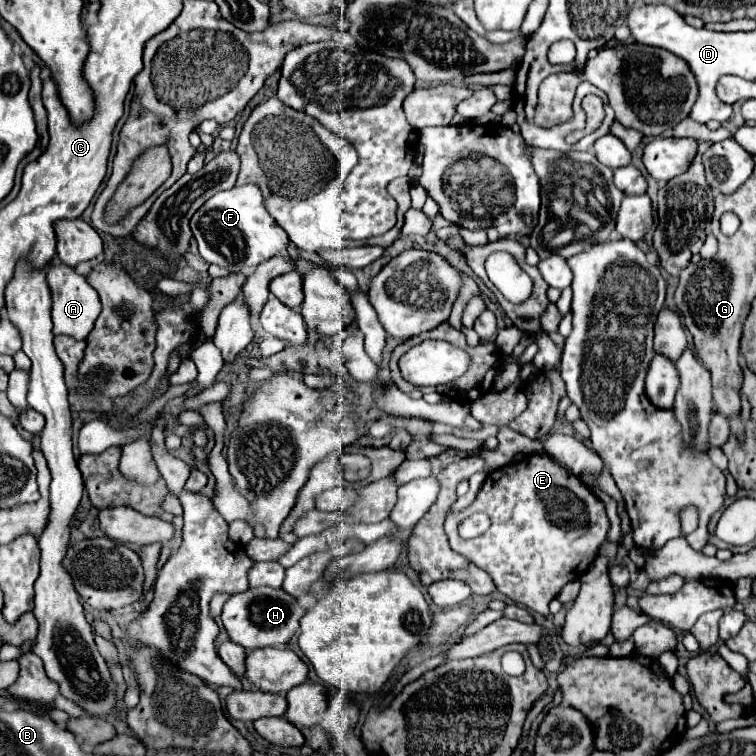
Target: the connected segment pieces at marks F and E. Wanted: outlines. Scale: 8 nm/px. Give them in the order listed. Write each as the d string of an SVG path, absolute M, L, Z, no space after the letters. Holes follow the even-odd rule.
M252 184L234 186L208 198L192 216L192 232L198 240L202 258L210 264L228 268L230 272L240 272L242 268L258 266L276 254L286 254L286 246L290 244L288 234L276 224L268 210L264 210L260 188Z
M532 454L488 474L472 504L458 514L446 516L444 530L450 548L474 562L478 568L486 570L492 576L498 592L538 614L548 614L548 604L552 598L558 596L562 586L572 580L578 580L578 576L586 572L586 568L594 562L600 544L606 540L610 522L604 504L588 490L588 486L578 476L570 474L548 454ZM474 512L490 514L492 526L484 536L464 540L458 536L456 526Z

